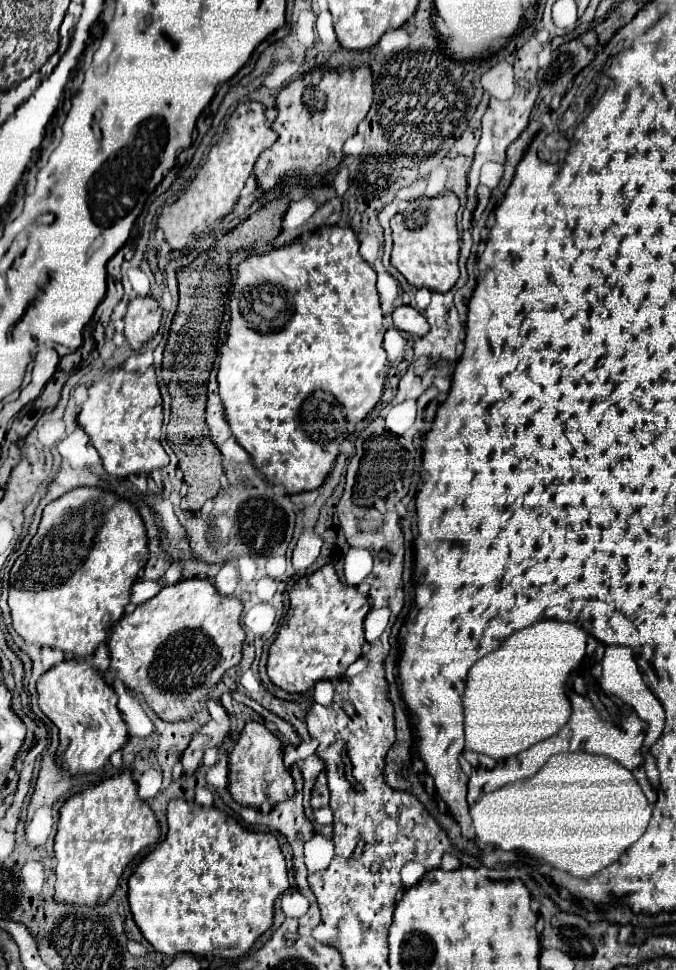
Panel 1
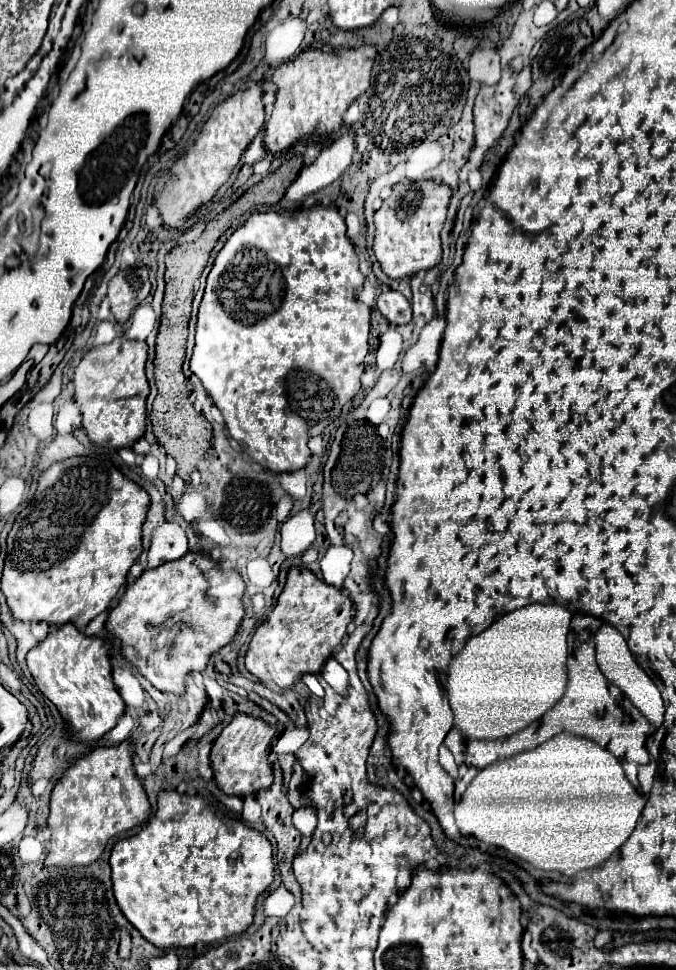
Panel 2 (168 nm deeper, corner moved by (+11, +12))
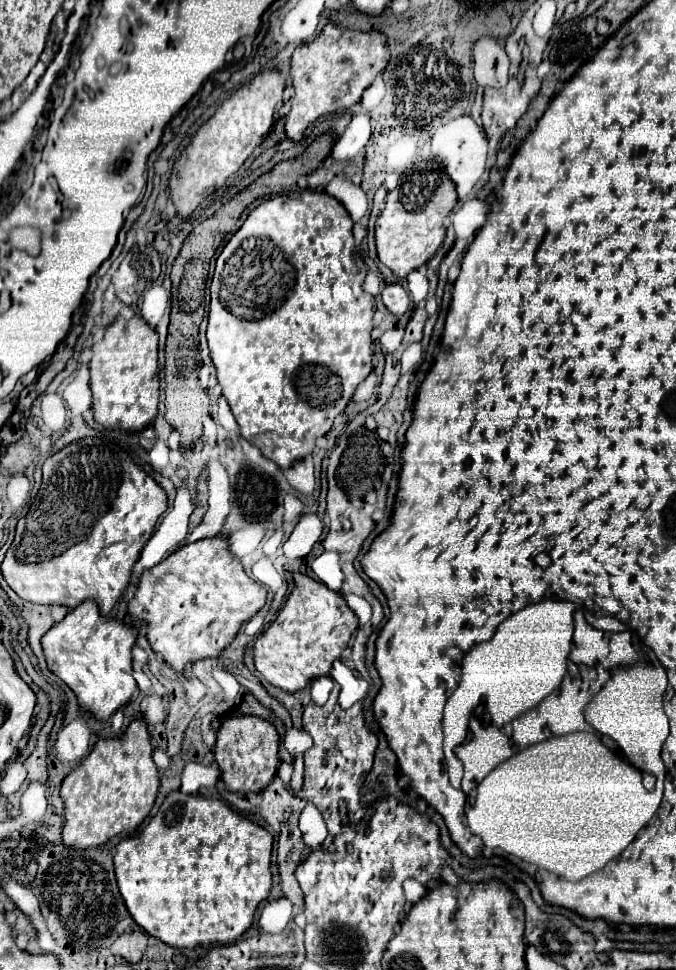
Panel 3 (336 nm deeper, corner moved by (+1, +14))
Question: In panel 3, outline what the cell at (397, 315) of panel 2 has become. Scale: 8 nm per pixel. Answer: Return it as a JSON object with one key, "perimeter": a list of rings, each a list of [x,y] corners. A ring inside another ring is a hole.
{"perimeter":[[[391,284],[381,292],[381,300],[395,316],[401,316],[409,308],[409,296],[407,290],[401,284]]]}

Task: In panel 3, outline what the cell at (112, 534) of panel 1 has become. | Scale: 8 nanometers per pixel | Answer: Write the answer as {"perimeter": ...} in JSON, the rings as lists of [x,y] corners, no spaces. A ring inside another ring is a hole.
{"perimeter":[[[105,436],[79,438],[45,460],[41,488],[27,516],[17,522],[15,540],[5,554],[1,574],[27,602],[75,608],[83,600],[95,600],[101,614],[107,616],[127,588],[131,568],[139,560],[143,546],[153,536],[155,524],[165,510],[167,494],[163,488],[123,448]]]}

